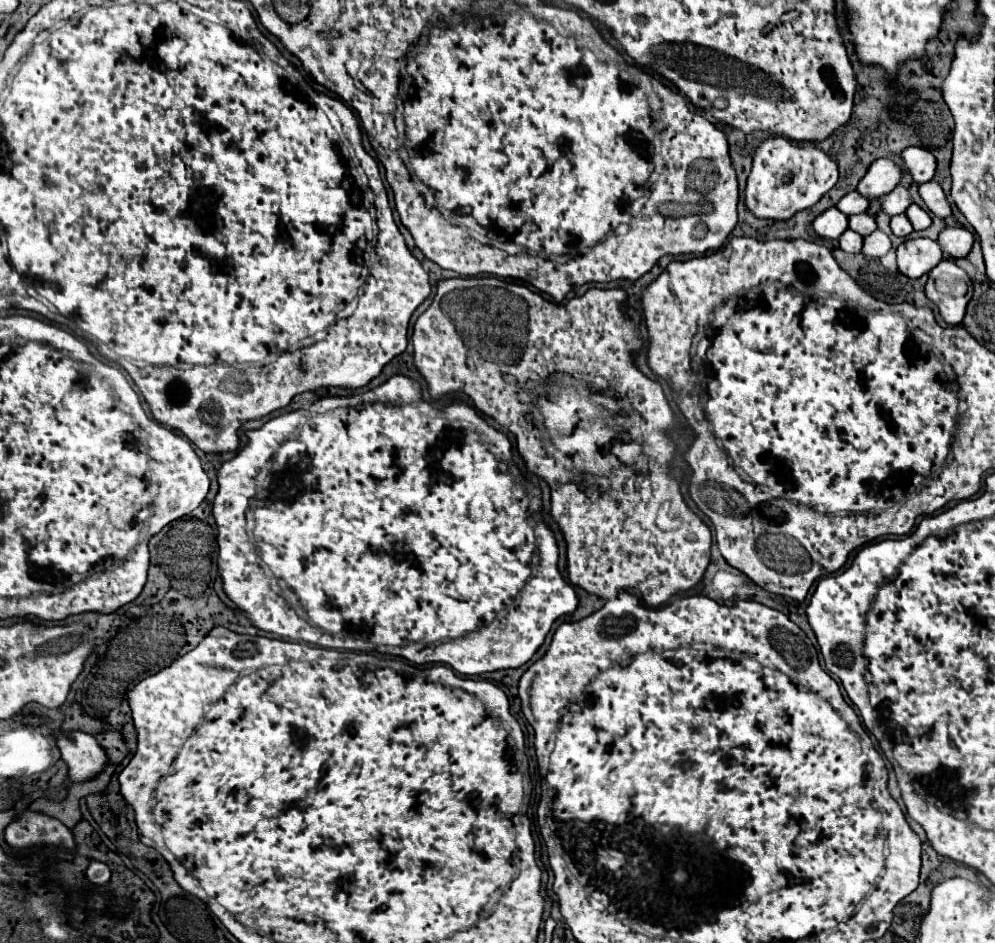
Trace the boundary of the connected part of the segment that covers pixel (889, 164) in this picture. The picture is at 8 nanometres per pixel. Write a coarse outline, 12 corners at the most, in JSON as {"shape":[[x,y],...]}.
{"shape":[[878,158],[860,180],[868,198],[890,194],[902,180],[902,168]]}

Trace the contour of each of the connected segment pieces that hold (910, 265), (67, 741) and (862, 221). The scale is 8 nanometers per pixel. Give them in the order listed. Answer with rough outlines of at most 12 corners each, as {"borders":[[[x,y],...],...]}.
{"borders":[[[928,238],[896,248],[898,268],[908,278],[928,274],[942,262],[942,248]],[[74,730],[54,738],[72,782],[104,770],[108,758],[94,736]],[[870,214],[850,216],[850,228],[860,236],[872,234],[878,226]]]}

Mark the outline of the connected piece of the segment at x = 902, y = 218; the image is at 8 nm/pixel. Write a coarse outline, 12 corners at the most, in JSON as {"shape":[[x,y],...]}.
{"shape":[[906,214],[892,216],[892,232],[906,238],[914,232]]}

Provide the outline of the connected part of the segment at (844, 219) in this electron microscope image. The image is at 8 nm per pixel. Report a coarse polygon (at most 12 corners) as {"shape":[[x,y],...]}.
{"shape":[[830,208],[814,220],[822,238],[840,238],[848,216]]}

